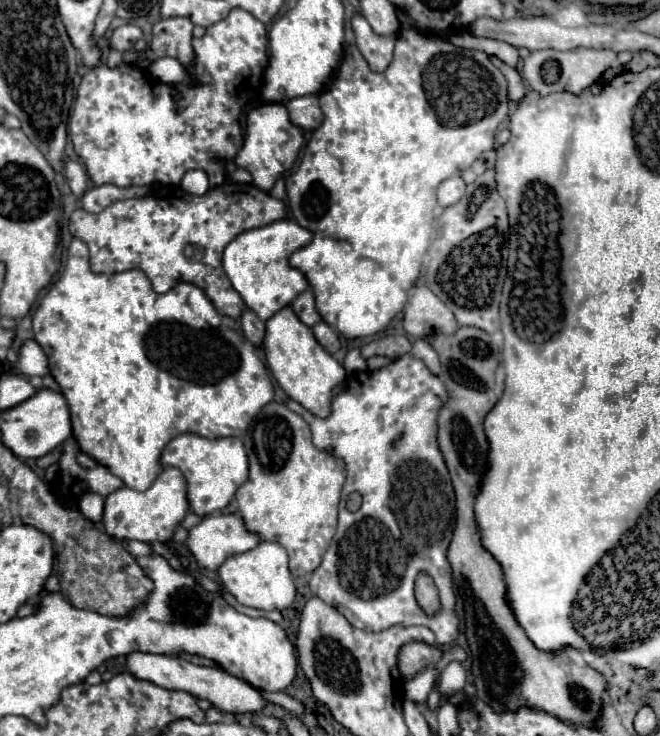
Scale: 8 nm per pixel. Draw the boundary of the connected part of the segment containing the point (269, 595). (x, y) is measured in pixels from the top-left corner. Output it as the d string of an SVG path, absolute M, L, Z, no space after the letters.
M261 540L257 548L243 554L233 554L221 564L217 574L225 590L233 594L243 606L257 610L285 610L295 600L295 582L287 566L287 552L277 542Z

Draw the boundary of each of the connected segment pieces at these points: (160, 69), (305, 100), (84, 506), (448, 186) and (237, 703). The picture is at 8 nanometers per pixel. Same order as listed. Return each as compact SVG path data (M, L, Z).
M159 58L151 64L149 68L151 76L157 80L157 82L165 82L165 84L187 84L187 86L195 86L195 80L189 78L185 72L183 72L183 66L175 60L175 58Z
M317 96L293 98L291 102L287 102L287 110L289 110L291 122L303 130L315 130L323 120Z
M85 492L79 500L79 510L91 520L91 522L99 522L103 516L103 496L95 494L95 492Z
M451 176L447 180L443 180L437 188L437 200L443 208L459 202L463 198L463 190L465 190L465 182L461 176Z
M131 652L127 654L127 670L139 678L153 682L157 686L163 686L167 690L185 690L191 696L207 698L215 708L221 712L257 712L265 706L265 700L257 688L247 684L245 680L239 680L231 676L229 672L223 672L219 668L207 668L207 666L195 666L183 658L171 656L171 654L143 654L143 652Z

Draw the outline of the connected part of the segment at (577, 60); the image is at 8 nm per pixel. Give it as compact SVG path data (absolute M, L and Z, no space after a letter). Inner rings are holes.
M577 48L569 52L559 52L559 50L535 50L525 58L523 66L523 78L541 96L553 94L553 92L571 92L571 94L581 94L587 90L591 84L595 84L603 72L617 60L617 54L611 50L589 50L589 48Z

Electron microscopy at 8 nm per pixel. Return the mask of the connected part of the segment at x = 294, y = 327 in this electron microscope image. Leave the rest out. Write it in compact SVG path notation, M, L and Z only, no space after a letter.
M289 306L267 320L263 348L269 370L273 378L279 382L279 386L287 392L287 396L299 402L303 408L311 410L311 414L315 414L317 418L327 418L327 414L331 414L333 388L341 380L345 380L345 370L329 352L325 352L317 344L311 328L299 322L299 318L293 314Z

